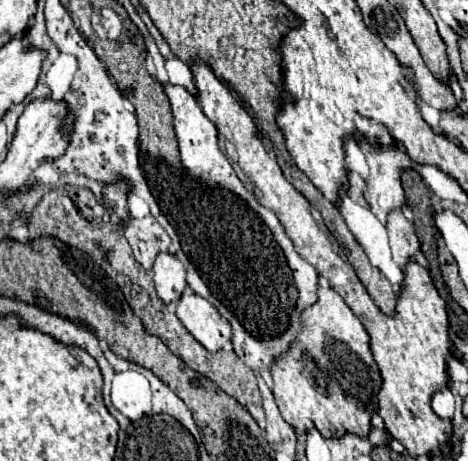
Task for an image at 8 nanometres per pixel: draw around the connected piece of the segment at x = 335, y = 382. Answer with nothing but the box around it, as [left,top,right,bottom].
[271,285,383,439]

